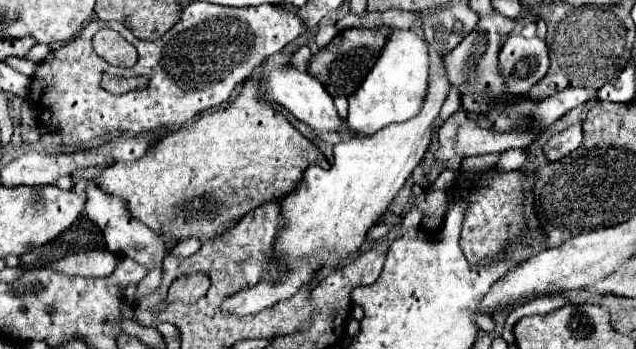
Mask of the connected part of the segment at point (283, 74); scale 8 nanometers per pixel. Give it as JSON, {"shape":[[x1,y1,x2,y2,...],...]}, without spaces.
{"shape":[[275,66,275,68,271,68,267,72,267,76,265,76,263,90,265,90,265,98,267,100,281,104,297,120,305,122,313,130,319,130,319,132,337,132,341,128,341,124,343,124,343,120,339,118,339,114,335,110,333,98,327,94,327,90,323,88,323,84,319,84,319,80,315,80,311,74,299,72,293,66]]}

